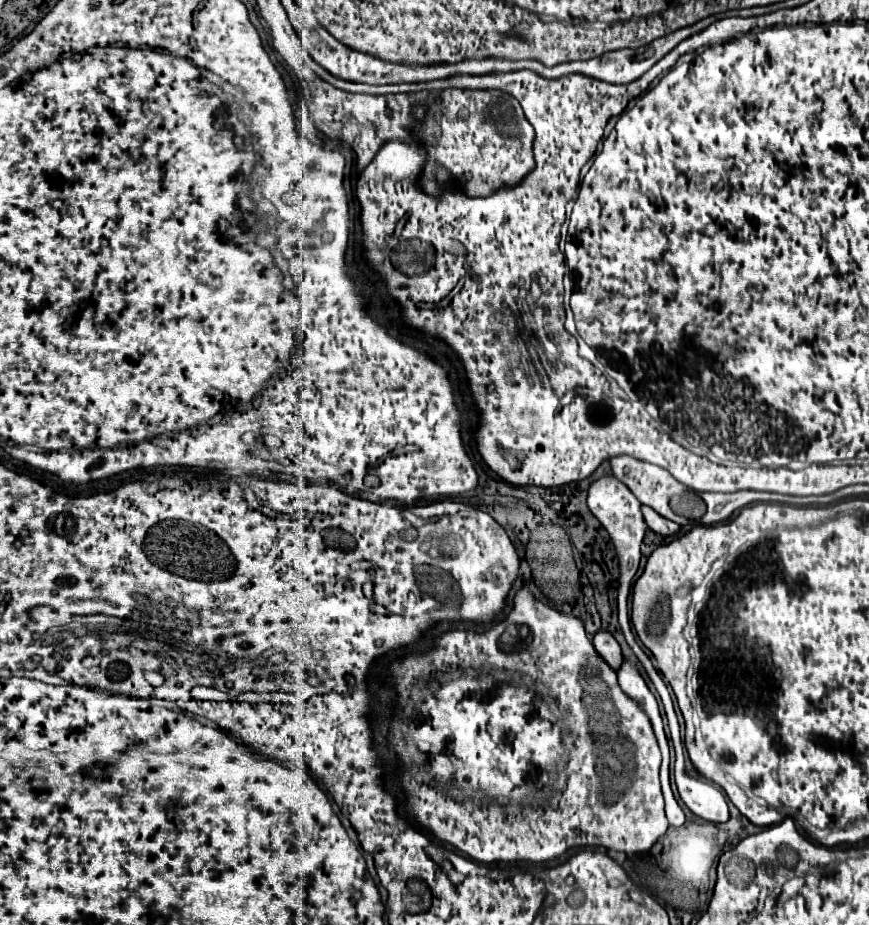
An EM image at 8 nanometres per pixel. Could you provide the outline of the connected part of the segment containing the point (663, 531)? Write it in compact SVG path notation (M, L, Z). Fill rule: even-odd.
M642 507L642 513L644 513L644 519L646 519L646 525L654 531L654 533L658 533L658 535L674 535L674 533L678 533L680 531L680 525L678 523L674 523L674 521L670 521L670 519L666 519L666 517L662 517L662 515L658 515L654 509L650 509L650 507Z

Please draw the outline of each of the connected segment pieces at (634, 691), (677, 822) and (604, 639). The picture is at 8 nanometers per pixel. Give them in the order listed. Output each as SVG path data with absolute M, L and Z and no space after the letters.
M624 661L622 669L618 671L618 683L620 683L620 689L634 701L640 703L640 707L644 709L644 713L648 715L650 723L652 723L652 729L654 729L654 735L658 739L658 745L660 745L660 751L662 751L662 767L660 767L660 779L662 781L668 781L670 779L670 773L668 773L668 763L670 763L670 755L668 755L668 741L666 741L666 735L664 735L664 725L662 725L662 717L660 717L660 711L658 711L658 703L654 699L654 695L650 693L646 681L642 679L642 675L638 673L638 669L634 665L630 665L628 661Z
M662 785L662 791L664 791L664 801L666 801L666 817L670 821L672 827L680 827L684 825L684 811L682 807L678 805L678 801L674 799L674 793L670 789L670 785Z
M598 631L594 637L594 647L598 651L598 655L602 655L602 659L614 669L618 671L618 665L622 665L622 651L620 645L616 643L616 639L608 633L608 631Z

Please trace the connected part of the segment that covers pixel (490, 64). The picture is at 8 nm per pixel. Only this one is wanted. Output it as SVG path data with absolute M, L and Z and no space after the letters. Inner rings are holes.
M708 17L708 19L702 19L690 27L684 27L684 29L678 29L674 31L672 35L664 35L656 41L652 41L650 45L646 47L638 47L638 49L620 49L620 51L610 51L610 53L604 53L596 59L590 59L590 61L574 61L574 63L562 63L562 65L556 65L556 67L544 67L542 63L538 61L498 61L498 59L480 59L478 61L478 69L470 69L470 73L466 75L486 75L486 73L508 73L508 71L522 71L522 69L528 69L528 71L534 71L538 73L540 77L546 77L546 79L558 79L558 77L564 77L564 75L570 75L570 73L580 73L580 75L588 75L588 77L594 77L594 79L600 79L600 81L606 81L606 83L614 83L614 85L626 85L626 83L632 83L636 81L638 77L642 77L652 65L656 65L666 53L670 53L680 41L704 31L710 23L714 23L716 17Z

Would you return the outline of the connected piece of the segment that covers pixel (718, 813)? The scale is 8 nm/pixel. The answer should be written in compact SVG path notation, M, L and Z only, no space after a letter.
M676 777L680 787L680 799L684 805L704 821L710 823L726 823L730 819L728 803L720 789L712 783L696 777Z

